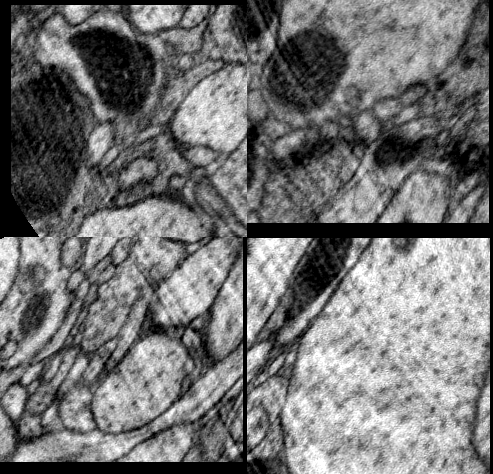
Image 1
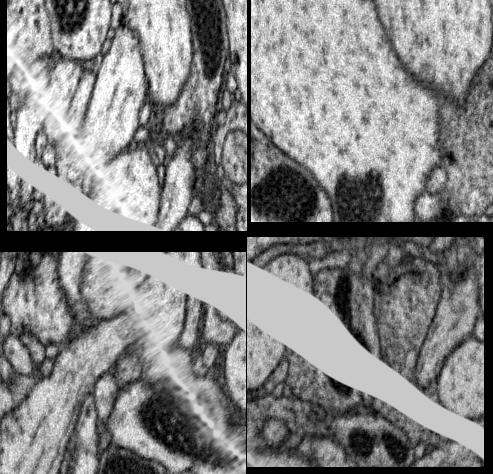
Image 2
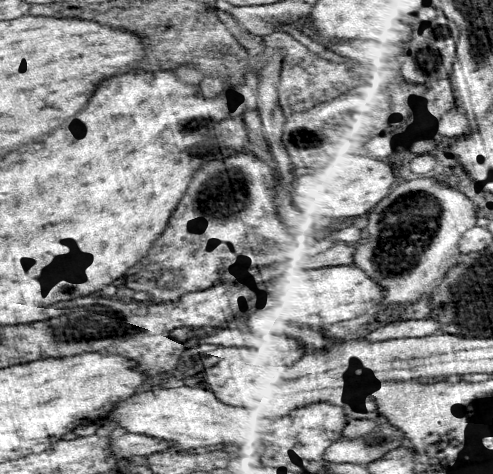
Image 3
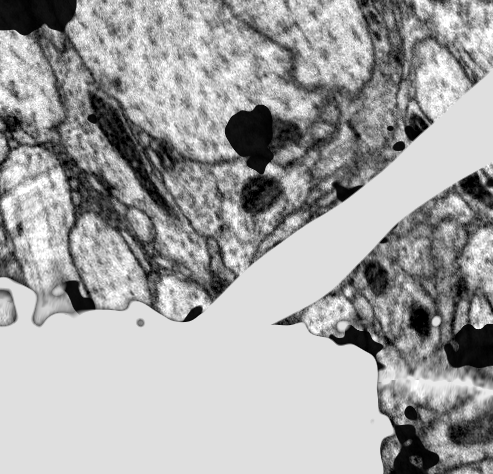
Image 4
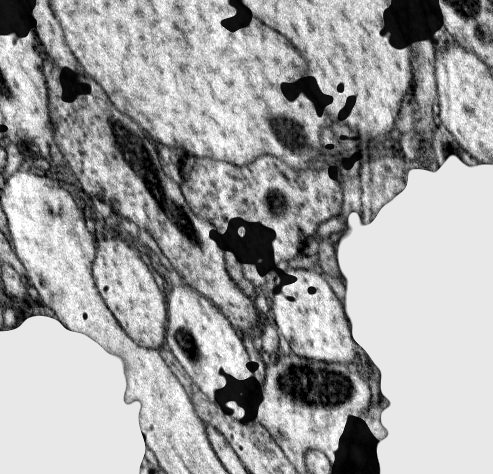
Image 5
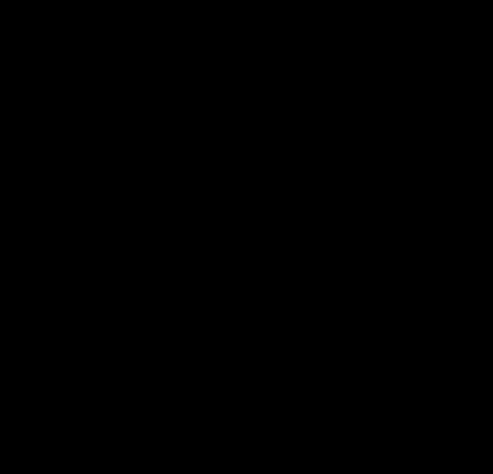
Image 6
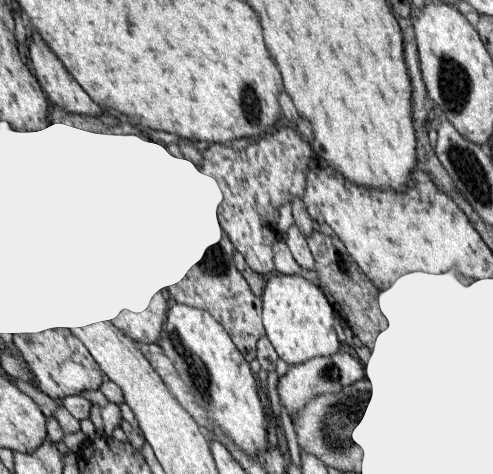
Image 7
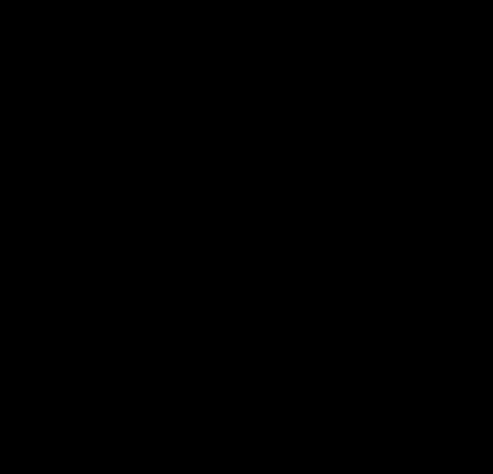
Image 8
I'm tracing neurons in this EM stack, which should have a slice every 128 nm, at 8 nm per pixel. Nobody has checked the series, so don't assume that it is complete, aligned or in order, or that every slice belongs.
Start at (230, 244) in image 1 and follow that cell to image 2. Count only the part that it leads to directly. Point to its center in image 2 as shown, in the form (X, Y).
(119, 91)

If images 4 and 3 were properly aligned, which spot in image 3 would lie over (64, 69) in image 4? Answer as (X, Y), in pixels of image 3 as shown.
(41, 351)

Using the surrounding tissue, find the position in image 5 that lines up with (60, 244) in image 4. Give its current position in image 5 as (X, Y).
(87, 276)

